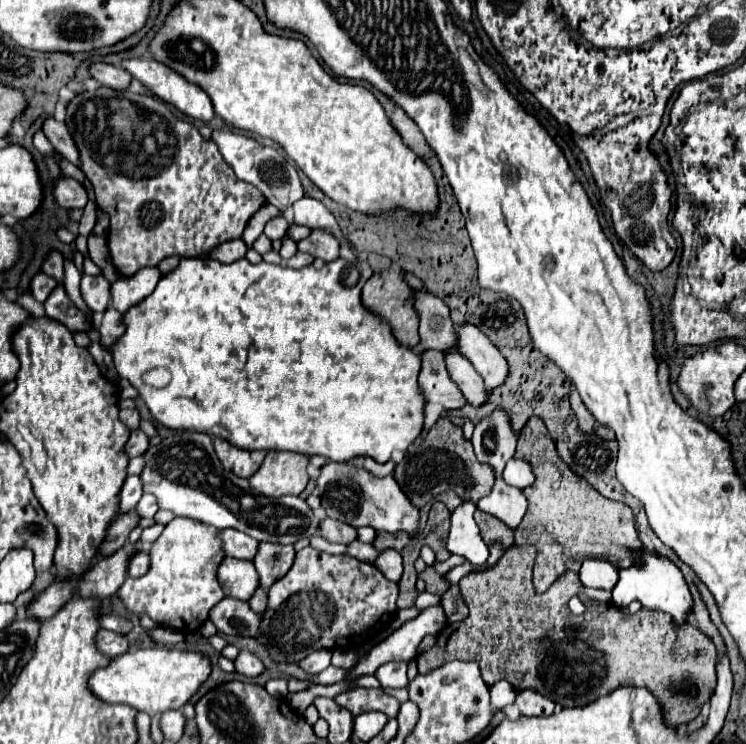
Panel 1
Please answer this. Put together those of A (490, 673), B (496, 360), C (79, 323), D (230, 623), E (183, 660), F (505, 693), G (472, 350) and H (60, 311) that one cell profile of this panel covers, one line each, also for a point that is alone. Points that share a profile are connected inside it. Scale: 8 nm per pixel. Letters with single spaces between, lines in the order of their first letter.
A
B G
C H
D
E
F

